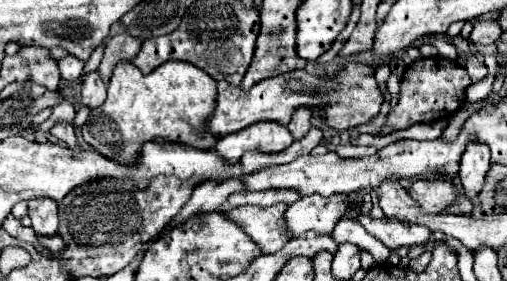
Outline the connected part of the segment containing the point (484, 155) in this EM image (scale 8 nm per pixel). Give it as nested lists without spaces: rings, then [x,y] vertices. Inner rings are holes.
[[[469,139],[463,155],[461,155],[461,167],[459,167],[459,177],[465,187],[467,197],[477,203],[477,193],[483,187],[485,173],[491,163],[491,153],[489,147],[479,143],[477,139]]]

